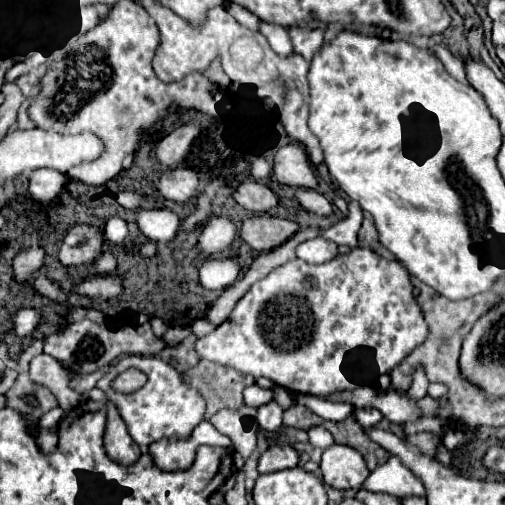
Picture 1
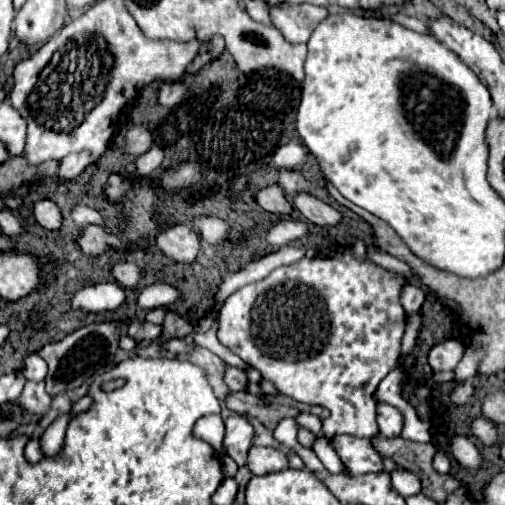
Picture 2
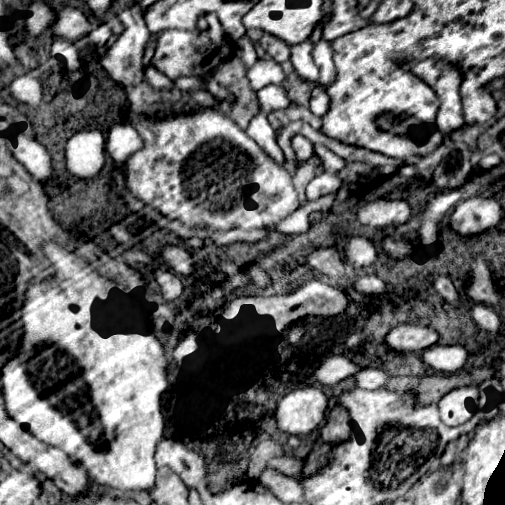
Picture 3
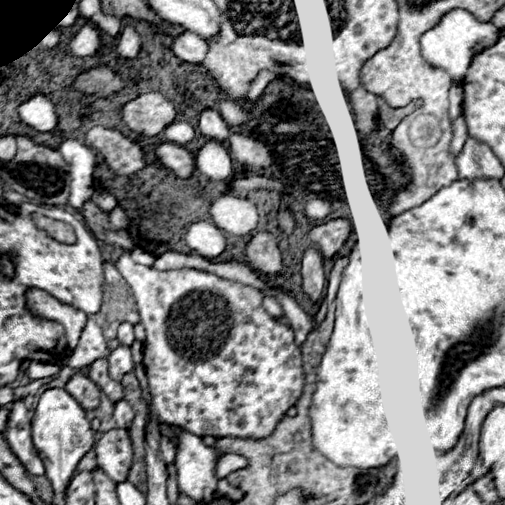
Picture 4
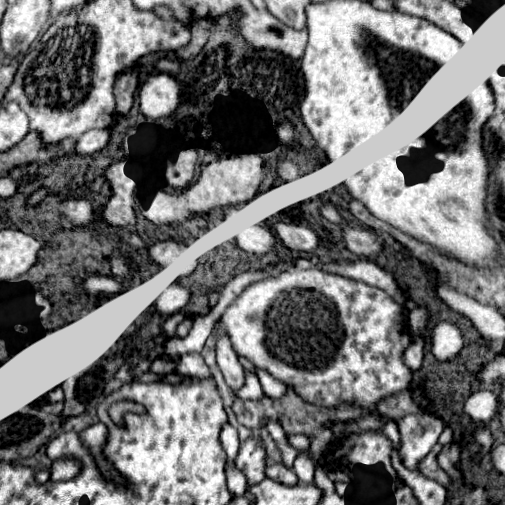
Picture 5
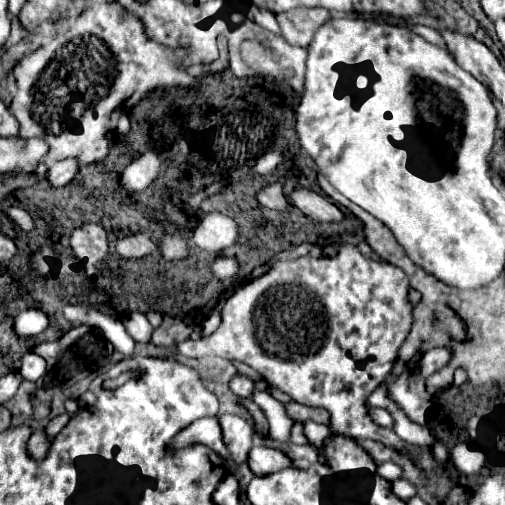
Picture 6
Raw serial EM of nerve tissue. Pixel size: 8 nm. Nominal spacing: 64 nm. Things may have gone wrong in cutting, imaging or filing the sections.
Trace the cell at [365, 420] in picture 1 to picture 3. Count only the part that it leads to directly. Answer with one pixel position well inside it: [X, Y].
[123, 62]

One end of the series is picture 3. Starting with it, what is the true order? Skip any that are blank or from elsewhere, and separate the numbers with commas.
3, 5, 2, 6, 4, 1

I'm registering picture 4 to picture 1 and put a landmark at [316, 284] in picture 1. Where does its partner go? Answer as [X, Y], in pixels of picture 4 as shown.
[244, 325]

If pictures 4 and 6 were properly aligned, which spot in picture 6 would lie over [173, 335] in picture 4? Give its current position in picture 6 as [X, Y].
[281, 349]

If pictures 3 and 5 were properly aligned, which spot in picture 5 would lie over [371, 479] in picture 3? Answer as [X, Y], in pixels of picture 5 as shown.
[84, 38]

